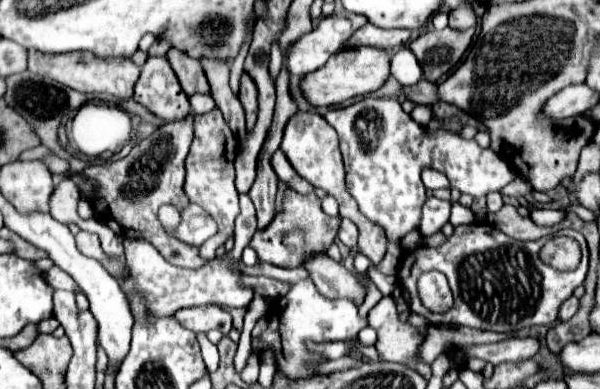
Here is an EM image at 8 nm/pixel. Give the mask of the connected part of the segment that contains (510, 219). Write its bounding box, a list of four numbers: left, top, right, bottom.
[488,205,558,241]

